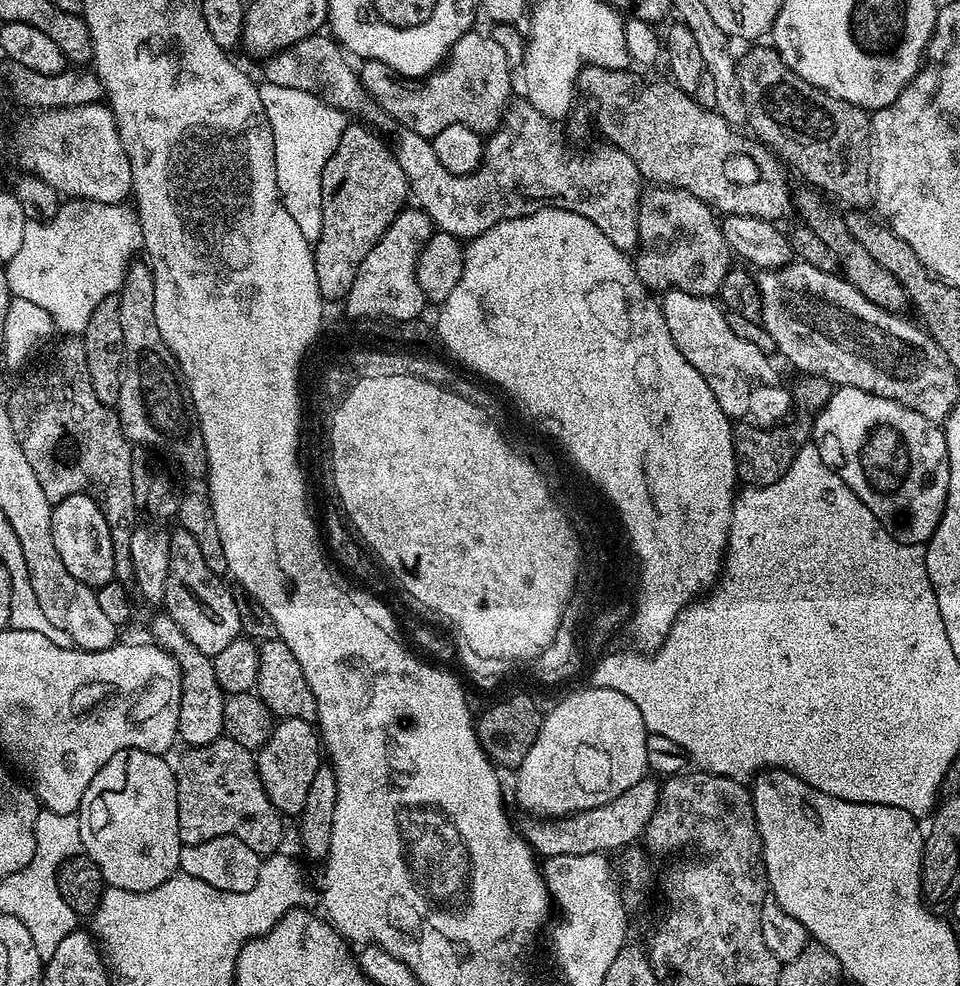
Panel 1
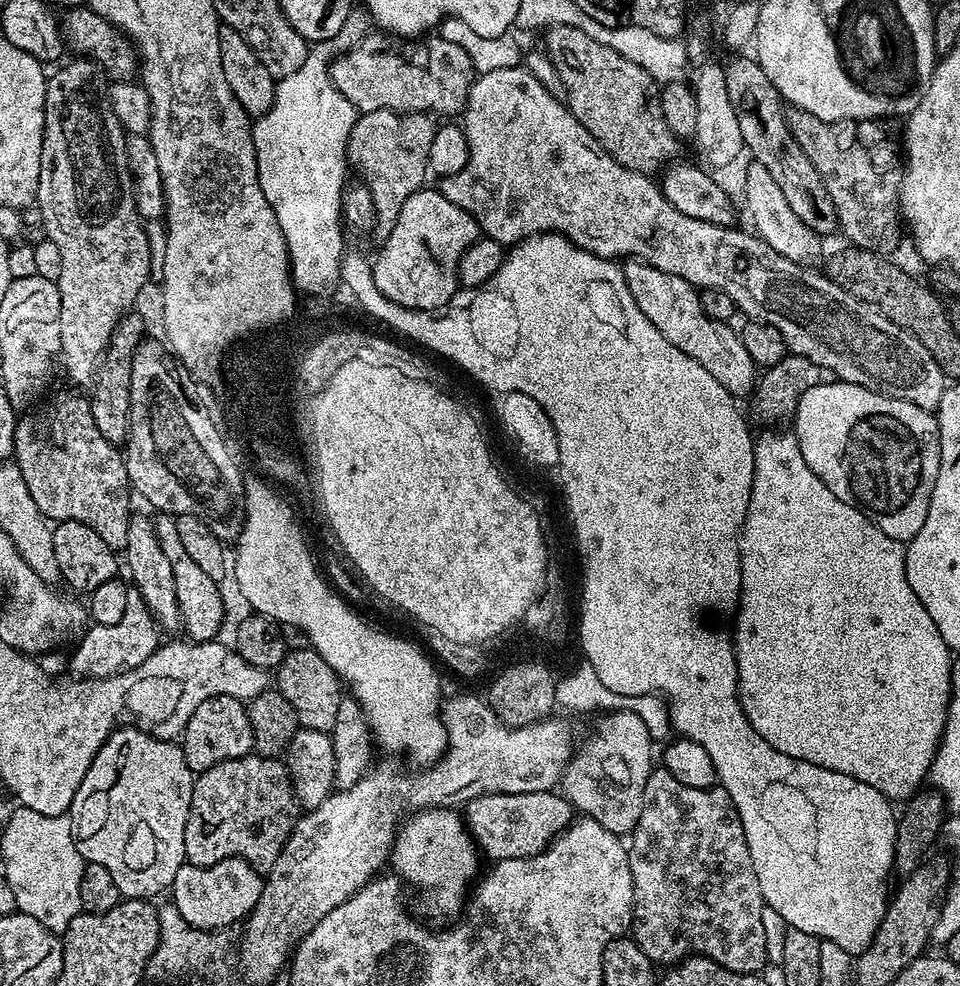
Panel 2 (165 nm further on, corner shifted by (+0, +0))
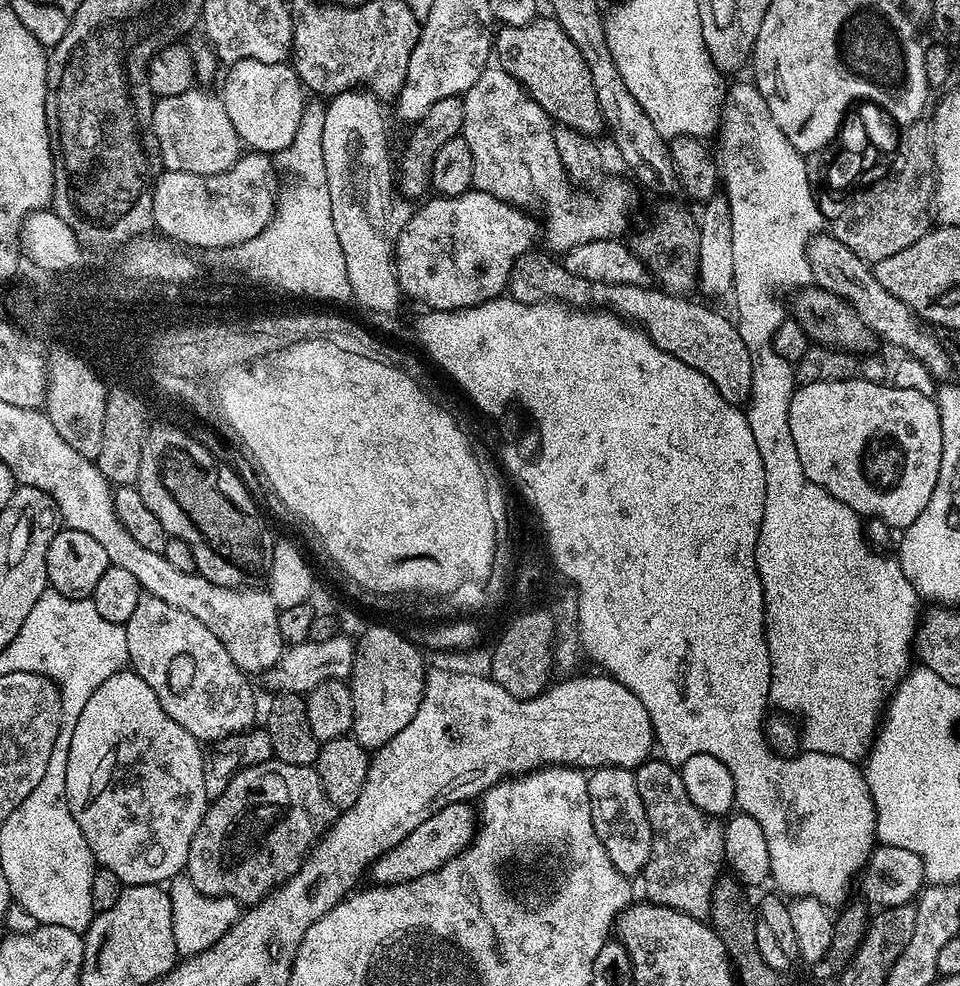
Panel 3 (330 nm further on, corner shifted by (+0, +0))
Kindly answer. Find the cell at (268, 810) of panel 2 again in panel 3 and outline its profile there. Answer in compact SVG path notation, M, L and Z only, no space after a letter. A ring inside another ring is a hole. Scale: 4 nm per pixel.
M273 758L261 764L243 768L238 774L234 774L234 778L230 778L230 786L226 786L226 790L222 790L220 797L209 803L206 814L194 834L194 842L190 842L190 854L188 855L186 874L192 879L194 886L198 886L198 890L202 890L202 894L206 894L207 896L229 896L237 900L241 906L251 906L264 899L272 889L280 887L284 881L290 879L300 869L304 857L311 852L312 845L328 831L328 827L336 819L337 815L337 808L332 805L330 798L326 798L326 790L322 790L322 782L318 778L315 767L291 765Z

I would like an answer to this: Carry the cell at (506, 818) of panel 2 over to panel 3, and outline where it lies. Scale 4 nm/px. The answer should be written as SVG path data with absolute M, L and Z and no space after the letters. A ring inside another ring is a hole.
M471 803L448 804L442 810L438 810L438 814L430 814L430 818L422 822L422 826L410 830L410 834L406 834L406 838L402 838L398 846L383 852L372 863L370 876L373 876L376 879L373 881L380 886L422 878L450 862L450 858L454 858L459 852L466 851L476 836L477 827L478 812Z

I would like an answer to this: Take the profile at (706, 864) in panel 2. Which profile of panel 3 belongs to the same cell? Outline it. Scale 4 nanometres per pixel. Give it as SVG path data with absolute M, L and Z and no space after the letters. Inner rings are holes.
M649 758L635 769L636 789L642 798L642 806L646 806L646 814L652 831L652 853L642 873L644 892L653 904L661 904L679 912L690 914L696 920L704 920L712 910L712 891L716 881L725 867L723 850L724 827L717 817L707 816L694 802L690 802L690 794L686 794L686 786L682 786L679 771L667 764L663 758Z

